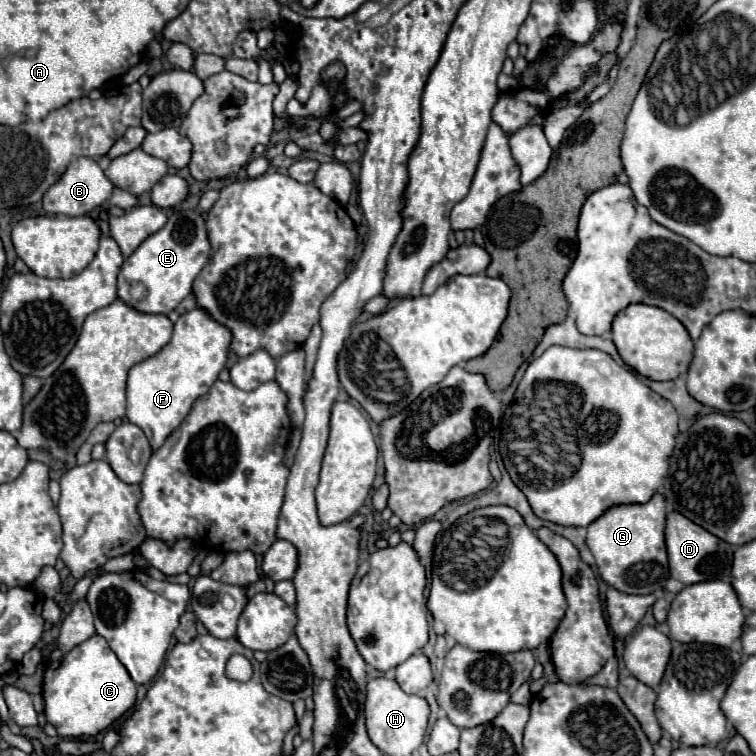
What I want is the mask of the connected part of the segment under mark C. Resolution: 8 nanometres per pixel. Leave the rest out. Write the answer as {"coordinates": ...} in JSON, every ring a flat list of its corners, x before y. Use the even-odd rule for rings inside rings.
{"coordinates":[[94,635,88,641,80,643,72,649,60,663,48,663,44,673,44,715,48,723,52,723,60,737,92,737,110,727,116,719,120,719,134,703,136,703,136,685,118,657,112,653,104,637]]}

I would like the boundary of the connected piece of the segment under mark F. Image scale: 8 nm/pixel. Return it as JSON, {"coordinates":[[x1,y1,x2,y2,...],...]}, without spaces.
{"coordinates":[[192,309,190,313,180,315,172,339,164,349,128,371,126,417,146,433,152,451,164,445,166,437,192,411,194,401,206,395,218,379,218,373,228,359,230,341,232,335,226,327,212,321,202,309]]}

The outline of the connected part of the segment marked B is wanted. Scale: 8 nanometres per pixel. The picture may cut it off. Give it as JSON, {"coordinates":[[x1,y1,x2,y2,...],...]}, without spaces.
{"coordinates":[[78,157,76,161,72,161,72,165,68,165,66,173,60,177,60,181,56,185,52,185,52,189,48,189,48,193,44,193,42,205,46,213,52,215,88,215,92,211,96,211,98,207,102,207,104,203,108,203,110,195,112,195,114,185,110,183,110,179,104,175,102,167,90,159,90,157]]}

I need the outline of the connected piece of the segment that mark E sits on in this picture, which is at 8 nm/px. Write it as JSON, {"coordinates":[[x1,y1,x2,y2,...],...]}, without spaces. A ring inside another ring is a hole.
{"coordinates":[[192,209,174,211,168,223,150,235,122,265,118,275,118,299,140,313,168,315,192,291,192,281,210,257,204,217]]}

